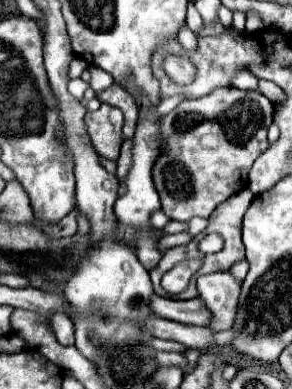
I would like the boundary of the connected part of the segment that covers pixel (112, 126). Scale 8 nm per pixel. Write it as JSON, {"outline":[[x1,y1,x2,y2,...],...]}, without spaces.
{"outline":[[102,104,96,112,88,112,84,122,94,150,108,160,118,160,124,124,122,112,114,106]]}

